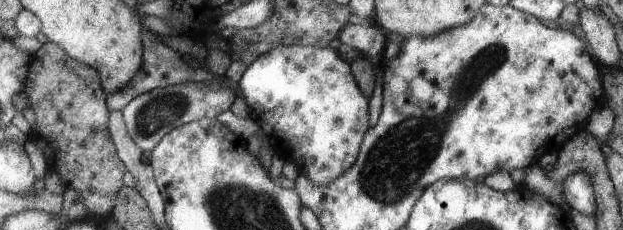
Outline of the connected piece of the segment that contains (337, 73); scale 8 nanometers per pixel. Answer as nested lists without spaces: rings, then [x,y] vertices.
[[[284,43],[264,52],[251,63],[237,84],[241,97],[249,106],[252,118],[269,138],[274,155],[293,163],[300,175],[305,175],[317,186],[329,186],[357,161],[360,146],[369,129],[369,98],[359,87],[352,69],[328,46],[317,48]]]

